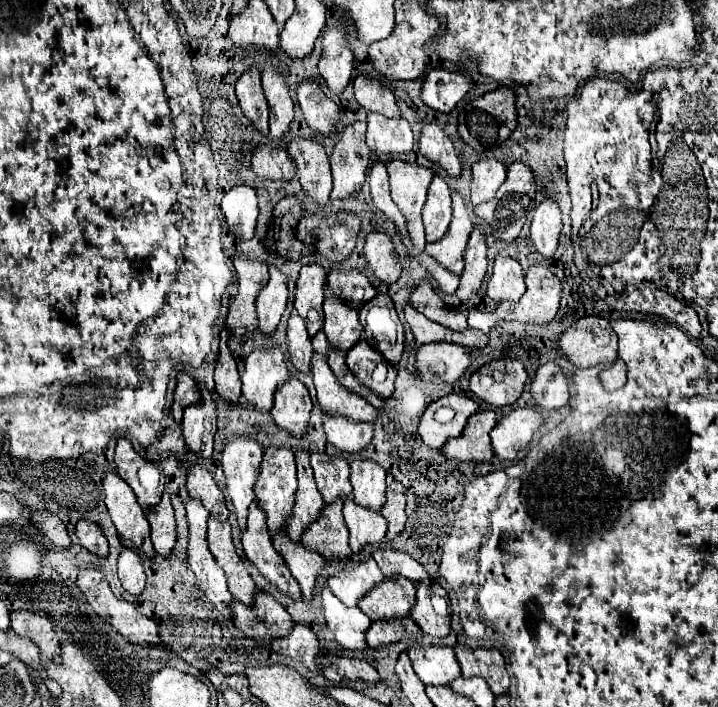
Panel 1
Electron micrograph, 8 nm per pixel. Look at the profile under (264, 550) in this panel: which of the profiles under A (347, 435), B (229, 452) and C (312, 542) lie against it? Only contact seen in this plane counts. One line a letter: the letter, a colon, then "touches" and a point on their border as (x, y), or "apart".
A: apart
B: touches (247, 515)
C: apart

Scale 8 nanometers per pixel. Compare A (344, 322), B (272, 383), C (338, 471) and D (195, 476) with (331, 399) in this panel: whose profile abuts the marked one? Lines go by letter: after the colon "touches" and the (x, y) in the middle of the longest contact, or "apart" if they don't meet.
A: touches (325, 338)
B: apart
C: apart
D: apart

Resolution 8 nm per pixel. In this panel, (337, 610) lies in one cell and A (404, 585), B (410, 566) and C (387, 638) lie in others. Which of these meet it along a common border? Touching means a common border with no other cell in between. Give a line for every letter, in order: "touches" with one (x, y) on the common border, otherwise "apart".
A: touches (365, 613)
B: apart
C: touches (365, 635)

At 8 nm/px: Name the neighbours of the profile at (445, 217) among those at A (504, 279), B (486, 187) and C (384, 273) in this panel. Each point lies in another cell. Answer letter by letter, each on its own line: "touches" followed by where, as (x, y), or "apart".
A: apart
B: apart
C: apart

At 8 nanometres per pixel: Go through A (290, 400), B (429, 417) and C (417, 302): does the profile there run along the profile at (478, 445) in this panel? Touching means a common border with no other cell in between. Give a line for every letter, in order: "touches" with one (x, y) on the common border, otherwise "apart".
A: apart
B: touches (460, 434)
C: apart

